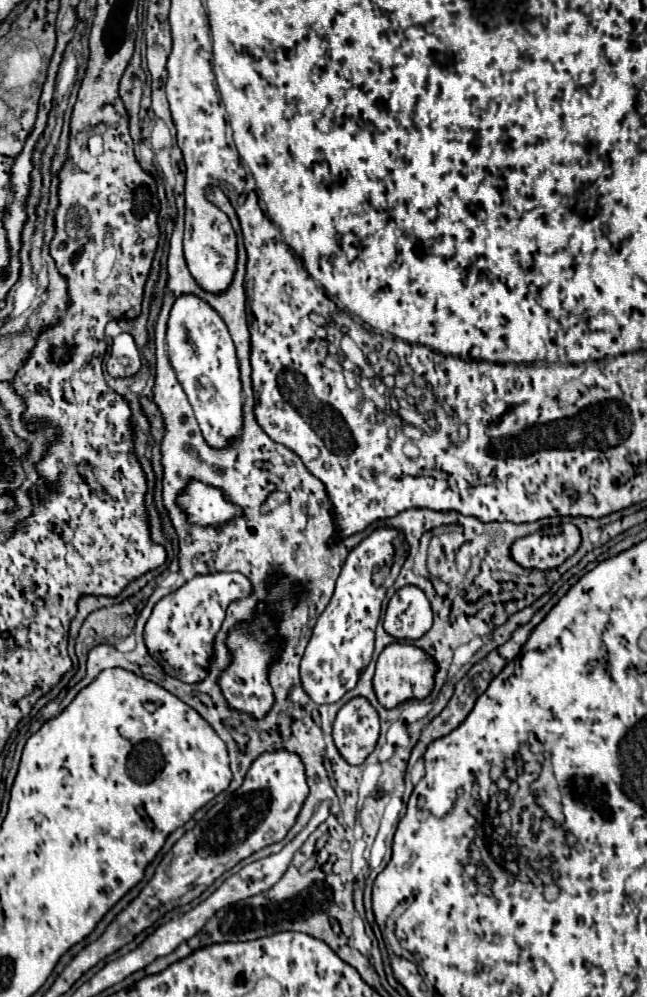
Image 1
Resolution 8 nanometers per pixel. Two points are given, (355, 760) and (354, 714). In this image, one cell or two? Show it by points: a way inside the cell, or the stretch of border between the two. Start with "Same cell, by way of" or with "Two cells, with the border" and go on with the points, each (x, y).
Same cell, by way of (353, 743), (359, 738), (355, 727)

